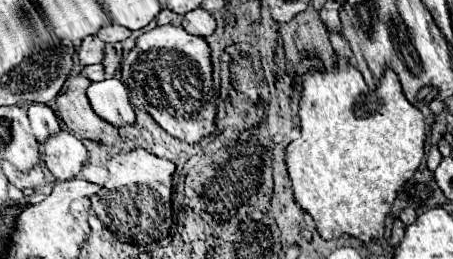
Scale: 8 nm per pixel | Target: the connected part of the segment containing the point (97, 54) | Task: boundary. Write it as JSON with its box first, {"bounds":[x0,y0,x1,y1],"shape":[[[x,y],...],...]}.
{"bounds":[78,37,104,67],"shape":[[[86,37],[82,41],[78,57],[80,57],[80,63],[84,67],[92,65],[92,63],[102,63],[102,59],[104,59],[104,43],[98,37]]]}

